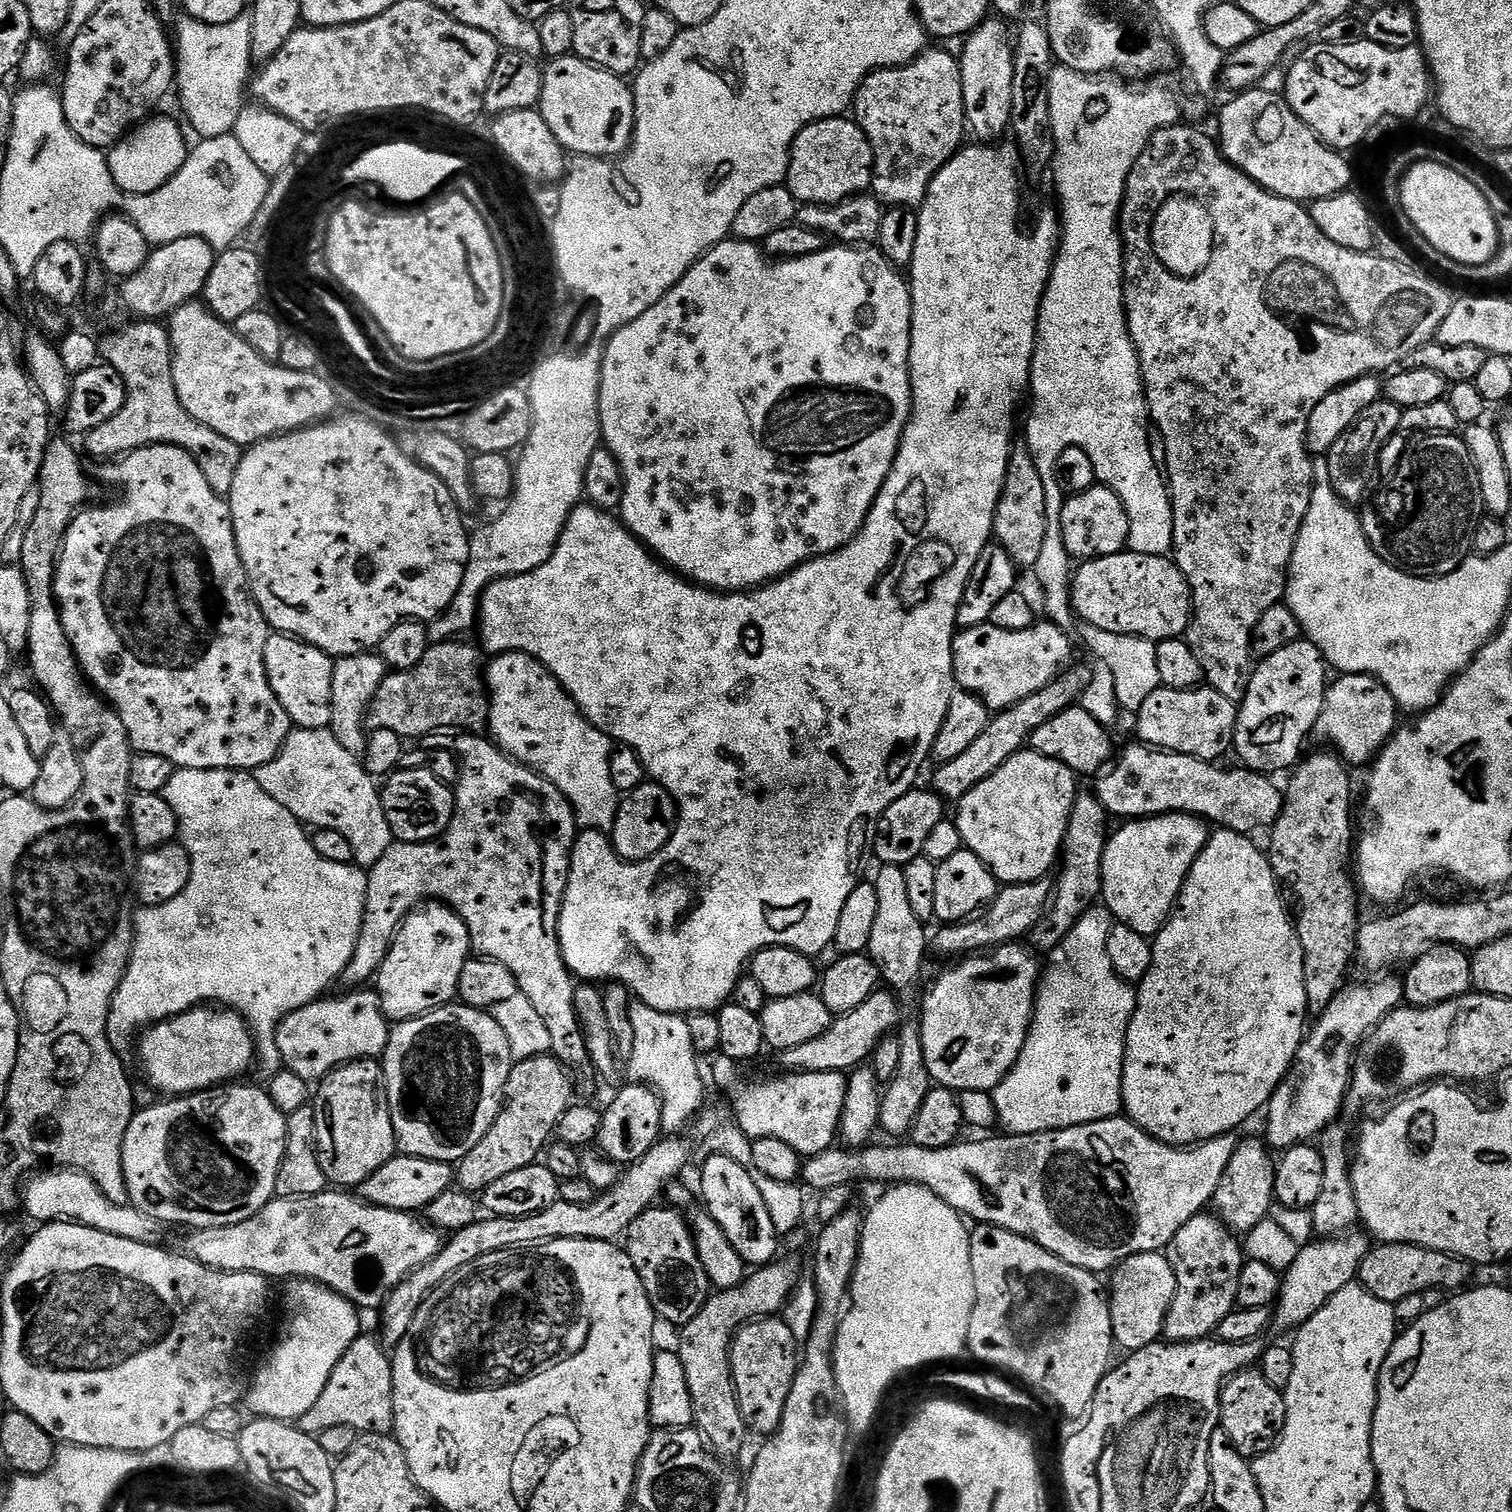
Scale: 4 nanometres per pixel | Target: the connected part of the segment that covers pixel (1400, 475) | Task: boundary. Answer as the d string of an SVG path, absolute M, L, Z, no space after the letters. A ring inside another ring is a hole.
M1400 434L1393 436L1380 454L1378 472L1381 477L1388 479L1388 489L1377 494L1376 505L1372 505L1372 502L1363 505L1364 533L1372 549L1400 571L1429 578L1445 576L1474 552L1472 543L1476 527L1485 515L1478 470L1474 470L1470 450L1466 450L1459 435L1428 434L1417 439L1420 440L1417 444L1408 444L1405 448L1403 439L1405 437Z

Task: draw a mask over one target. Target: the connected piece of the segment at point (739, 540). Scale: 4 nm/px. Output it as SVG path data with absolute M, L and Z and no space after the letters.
M729 238L729 239L726 239L726 240L724 240L724 241L722 241L722 242L721 242L721 243L720 243L720 244L718 244L718 245L716 245L716 247L714 247L714 248L711 248L711 250L709 250L709 252L707 252L707 254L706 254L706 255L704 255L704 256L700 256L700 257L699 257L699 258L698 258L698 262L694 262L694 266L690 266L690 270L686 270L686 274L685 274L685 275L684 275L684 277L683 277L683 278L681 278L681 279L680 279L680 280L679 280L679 282L678 282L678 283L677 283L677 284L676 284L676 285L675 285L675 286L673 286L673 287L672 287L672 289L670 289L670 291L669 291L669 292L668 292L668 293L667 293L667 294L665 294L665 296L664 296L664 297L662 297L662 298L661 298L661 300L659 300L659 301L658 301L658 302L654 302L654 306L650 306L650 310L646 310L646 314L642 314L642 315L641 315L641 316L639 316L639 317L638 317L638 318L634 318L634 322L630 322L630 323L629 323L629 324L627 324L627 325L626 325L626 326L622 326L622 330L618 330L618 331L617 331L617 332L615 332L615 333L614 333L614 334L613 334L613 336L612 336L612 337L611 337L611 338L609 338L609 339L608 339L608 343L607 343L607 344L605 344L605 346L604 346L604 357L603 357L603 358L602 358L602 366L601 366L601 367L600 367L600 434L601 434L601 437L602 437L602 444L603 444L603 447L605 447L605 448L607 448L607 449L608 449L608 451L610 451L610 452L612 452L612 453L613 453L613 454L614 454L614 458L615 458L615 459L616 459L616 461L617 461L617 462L618 462L618 466L619 466L619 467L620 467L620 469L621 469L621 470L622 470L622 474L623 474L623 475L624 475L624 497L623 497L623 498L622 498L622 502L621 502L621 503L620 503L620 507L619 507L619 509L618 509L618 516L619 516L619 519L620 519L620 520L621 520L621 521L622 521L622 523L623 523L623 525L624 525L624 527L626 527L626 528L628 528L628 529L629 529L629 530L631 530L631 531L632 531L632 533L633 533L633 534L635 534L635 536L637 536L637 537L638 537L638 538L639 538L639 540L640 540L640 543L641 543L641 544L643 544L643 545L644 545L644 547L645 547L645 548L647 548L647 549L649 549L649 550L650 550L650 551L651 551L651 553L652 553L652 555L653 555L653 556L655 556L655 557L656 557L656 559L657 559L657 560L659 560L659 561L660 561L660 563L661 563L661 564L666 564L666 565L668 565L668 567L669 567L669 568L671 568L671 569L672 569L672 571L673 571L673 572L675 572L675 573L676 573L676 575L678 575L678 576L682 576L682 577L684 577L684 579L685 579L685 580L687 580L687 581L689 581L689 582L691 582L691 583L693 583L693 584L695 584L695 585L697 585L697 586L699 586L699 587L701 587L701 588L710 588L710 589L713 589L713 590L715 590L715 591L718 591L718 592L746 592L746 591L749 591L749 590L751 590L751 589L754 589L754 588L758 588L758 587L761 587L761 586L763 586L763 585L766 585L766 584L771 584L771 583L772 583L772 581L773 581L773 580L779 580L779 579L780 579L780 577L781 577L781 576L784 576L784 575L785 575L785 574L786 574L786 573L787 573L787 572L793 572L793 571L794 571L794 569L795 569L795 568L796 568L796 567L798 567L798 565L799 565L799 564L804 564L804 563L805 563L805 562L806 562L806 561L807 561L807 560L812 560L812 559L814 559L814 558L815 558L815 556L825 556L825 555L826 555L826 554L830 554L830 553L831 553L831 552L836 552L836 551L838 551L838 549L840 549L840 548L845 548L845 547L846 547L846 546L847 546L847 544L849 544L849 542L851 542L851 540L853 540L853 539L854 539L854 538L855 538L855 536L856 536L856 535L858 535L858 534L859 534L859 533L860 533L860 531L861 531L861 530L862 530L862 526L863 526L863 525L864 525L864 523L865 523L865 522L866 522L866 518L867 518L867 517L868 517L868 515L869 515L869 514L870 514L870 510L871 510L871 509L872 509L872 507L873 507L873 506L874 506L874 502L875 502L875 501L876 501L876 499L877 499L877 498L878 498L878 494L879 494L879 493L880 493L880 491L881 491L881 490L882 490L882 486L883 486L883 485L884 485L884 483L885 483L885 482L886 482L886 478L887 478L887 477L888 477L888 475L889 475L889 474L890 474L890 470L891 470L891 469L892 469L892 467L893 467L893 466L894 466L894 458L895 458L895 457L896 457L896 455L897 455L897 454L898 454L898 450L899 450L899 449L900 449L900 439L901 439L901 438L902 438L902 434L903 434L903 433L904 433L904 431L905 431L905 430L906 430L906 426L907 426L907 425L908 425L908 420L909 420L909 419L910 419L910 417L912 417L912 383L911 383L911 382L910 382L910 338L911 338L911 337L912 337L912 289L911 289L911 287L910 287L910 284L909 284L909 281L908 281L908 280L907 280L907 279L905 279L905 277L904 277L904 280L903 280L903 278L902 278L902 277L900 277L900 276L903 276L903 275L901 275L901 273L900 273L900 272L899 272L899 271L898 271L898 269L897 269L897 267L896 267L896 265L894 265L894 264L891 264L891 262L889 262L889 260L887 260L887 259L886 259L886 258L885 258L885 256L883 256L883 254L882 254L882 253L881 253L881 252L880 252L880 250L879 250L879 247L876 247L876 246L826 246L826 247L825 247L825 248L823 248L823 250L821 250L821 252L815 252L815 253L814 253L814 254L810 254L810 255L809 255L809 256L794 256L794 257L791 257L791 258L780 258L780 259L777 259L777 261L778 261L778 262L777 262L777 264L768 264L768 260L767 260L767 259L768 259L768 260L769 260L769 257L768 257L768 256L767 256L767 255L766 255L766 253L765 253L765 251L764 251L764 249L763 249L763 247L761 247L761 245L760 245L760 244L751 244L751 243L750 243L750 242L746 242L746 241L745 241L745 240L738 240L738 239L735 239L735 238Z

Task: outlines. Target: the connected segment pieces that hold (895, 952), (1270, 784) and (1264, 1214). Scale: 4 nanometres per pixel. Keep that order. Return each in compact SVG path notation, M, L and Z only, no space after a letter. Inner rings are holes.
M885 864L877 869L874 883L878 890L878 915L874 921L874 930L870 933L867 955L872 957L880 969L881 981L893 993L901 994L910 991L919 982L920 971L924 968L924 951L930 948L930 936L924 933L925 921L920 920L910 907L903 867Z
M1143 742L1135 743L1121 756L1119 753L1115 757L1114 763L1099 777L1101 780L1094 788L1095 796L1100 799L1109 817L1124 816L1120 818L1131 822L1149 816L1166 816L1169 812L1184 812L1188 816L1200 817L1209 825L1245 834L1256 834L1259 828L1271 829L1280 817L1284 793L1279 787L1276 789L1276 784L1272 781L1275 779L1269 778L1265 773L1253 772L1251 768L1243 766L1236 766L1233 772L1227 772L1226 769L1216 768L1220 766L1206 760L1183 756L1177 752L1161 752L1160 749L1150 748Z
M1241 1139L1237 1143L1234 1158L1230 1158L1230 1166L1226 1166L1226 1174L1222 1174L1222 1182L1218 1182L1214 1197L1215 1215L1237 1234L1247 1234L1263 1220L1269 1219L1276 1198L1276 1164L1268 1157L1269 1145L1260 1140Z

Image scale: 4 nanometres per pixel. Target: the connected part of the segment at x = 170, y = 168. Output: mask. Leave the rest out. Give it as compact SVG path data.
M153 115L139 123L117 144L112 145L106 159L114 182L130 196L145 196L170 182L186 162L190 144L184 141L185 129L175 124L168 116Z

